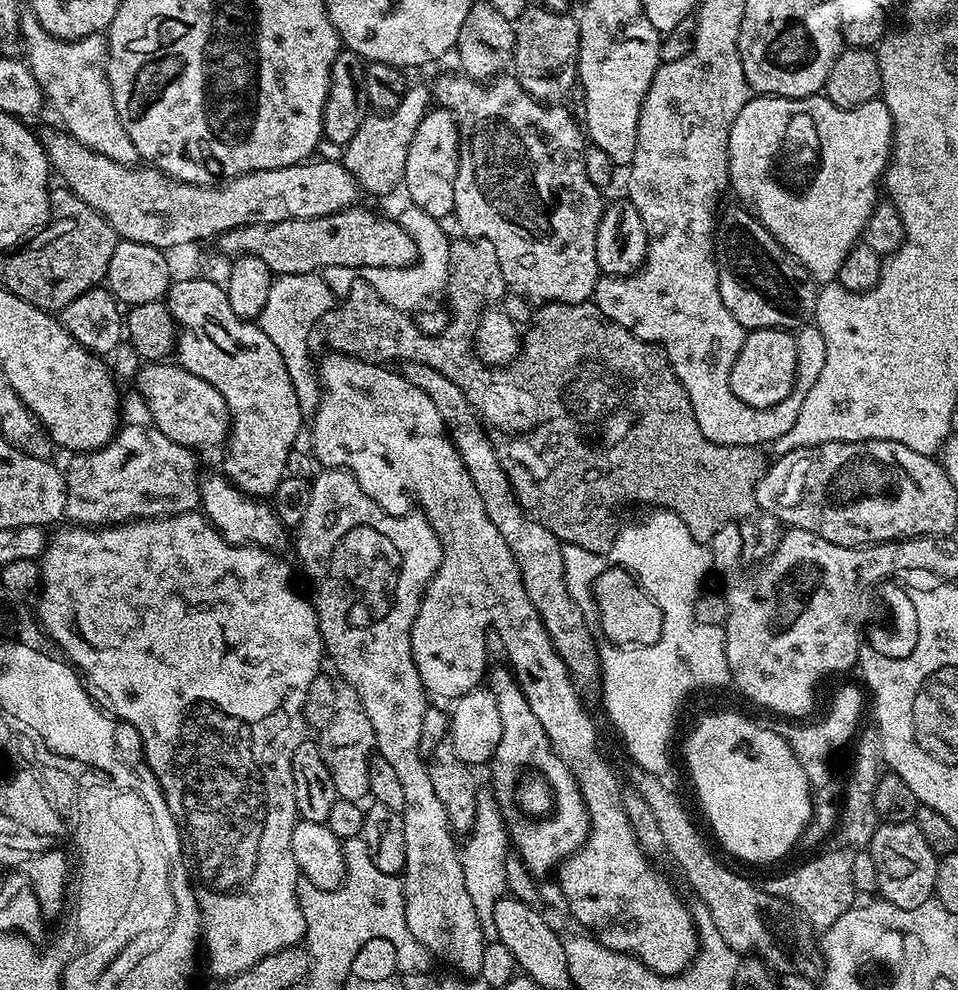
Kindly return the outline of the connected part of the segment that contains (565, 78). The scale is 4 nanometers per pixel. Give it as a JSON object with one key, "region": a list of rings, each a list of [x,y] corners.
{"region":[[[529,6],[514,22],[516,41],[510,65],[522,90],[541,104],[559,105],[577,87],[580,71],[580,22],[568,12]]]}

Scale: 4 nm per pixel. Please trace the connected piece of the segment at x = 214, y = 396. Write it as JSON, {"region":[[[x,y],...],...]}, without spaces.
{"region":[[[148,362],[137,371],[134,381],[143,407],[149,412],[151,423],[166,438],[193,450],[218,449],[227,441],[231,427],[231,415],[226,400],[197,374],[183,368],[179,362]]]}

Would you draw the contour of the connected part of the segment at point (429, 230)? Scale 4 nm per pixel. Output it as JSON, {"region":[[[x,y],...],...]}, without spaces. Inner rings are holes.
{"region":[[[411,204],[397,213],[396,219],[402,228],[414,238],[415,245],[418,246],[419,254],[416,263],[408,268],[368,267],[361,269],[360,280],[373,286],[379,297],[399,312],[419,314],[423,311],[431,311],[435,307],[434,302],[450,282],[451,239],[442,230],[439,220]]]}

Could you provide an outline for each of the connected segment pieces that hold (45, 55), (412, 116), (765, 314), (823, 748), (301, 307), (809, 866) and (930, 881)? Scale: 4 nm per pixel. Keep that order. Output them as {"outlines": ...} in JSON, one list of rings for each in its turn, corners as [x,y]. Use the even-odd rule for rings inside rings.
{"outlines":[[[[27,10],[20,13],[20,39],[27,66],[44,92],[45,101],[50,106],[52,103],[57,118],[64,123],[61,124],[63,131],[82,142],[82,146],[114,162],[135,165],[140,155],[134,142],[130,142],[130,134],[126,134],[126,126],[122,126],[122,118],[118,118],[108,85],[107,39],[97,34],[63,40],[50,35],[38,18]]],[[[426,83],[408,86],[396,109],[383,114],[365,115],[362,126],[358,126],[354,138],[343,145],[342,163],[344,169],[355,179],[365,193],[372,196],[388,196],[395,188],[401,187],[406,170],[406,154],[414,139],[414,130],[422,122],[430,108],[430,88]],[[429,100],[429,104],[428,104]]],[[[725,207],[716,222],[716,269],[726,310],[746,330],[805,327],[816,314],[816,281],[747,208],[735,207]]],[[[859,683],[857,684],[842,685],[833,694],[832,705],[829,706],[828,713],[821,720],[816,720],[813,724],[804,724],[808,722],[780,722],[780,724],[777,723],[775,725],[776,733],[787,742],[792,753],[798,758],[798,762],[806,774],[808,783],[813,789],[833,783],[832,759],[848,743],[850,743],[849,745],[853,743],[854,737],[861,727],[861,725],[859,726],[860,715],[864,712],[864,704],[866,708],[866,696],[862,691],[861,685]]],[[[321,273],[282,275],[272,281],[270,292],[262,314],[256,323],[274,346],[282,354],[282,360],[290,375],[290,380],[298,398],[303,417],[310,418],[320,405],[323,389],[320,386],[319,371],[310,354],[310,338],[315,324],[318,324],[332,308],[336,306],[336,297]]],[[[836,846],[833,852],[823,852],[805,859],[808,861],[798,865],[793,872],[784,872],[762,884],[765,892],[794,905],[801,917],[816,930],[834,926],[834,922],[838,922],[838,918],[842,918],[842,914],[853,908],[858,900],[852,873],[853,853],[843,846]]],[[[881,822],[874,830],[874,838],[866,850],[874,858],[874,870],[878,874],[876,892],[883,903],[899,908],[917,908],[933,899],[938,857],[932,853],[930,846],[926,846],[926,838],[922,838],[915,822]]]]}

